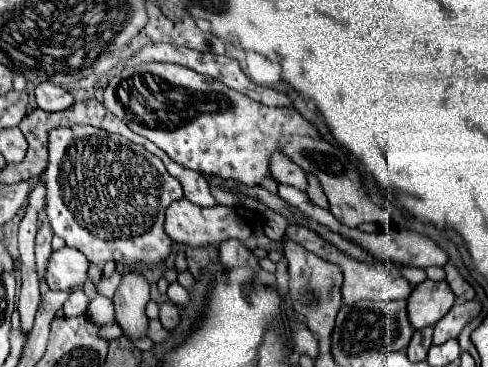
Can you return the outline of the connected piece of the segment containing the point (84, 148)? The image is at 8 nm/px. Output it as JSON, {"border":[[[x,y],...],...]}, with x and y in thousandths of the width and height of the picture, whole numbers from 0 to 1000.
{"border":[[[119,346],[98,379],[102,444],[82,488],[98,515],[94,586],[111,635],[201,728],[213,711],[320,722],[340,706],[352,657],[336,635],[336,580],[377,526],[336,444],[291,395],[197,346]]]}

